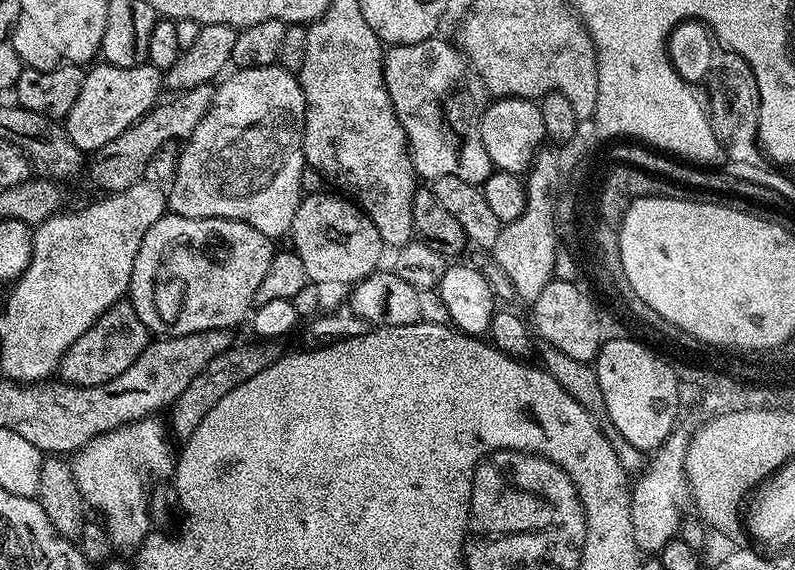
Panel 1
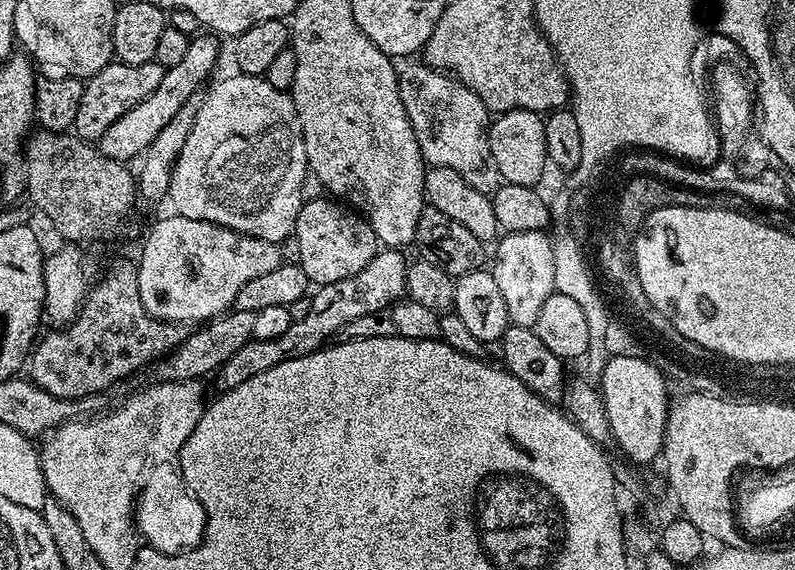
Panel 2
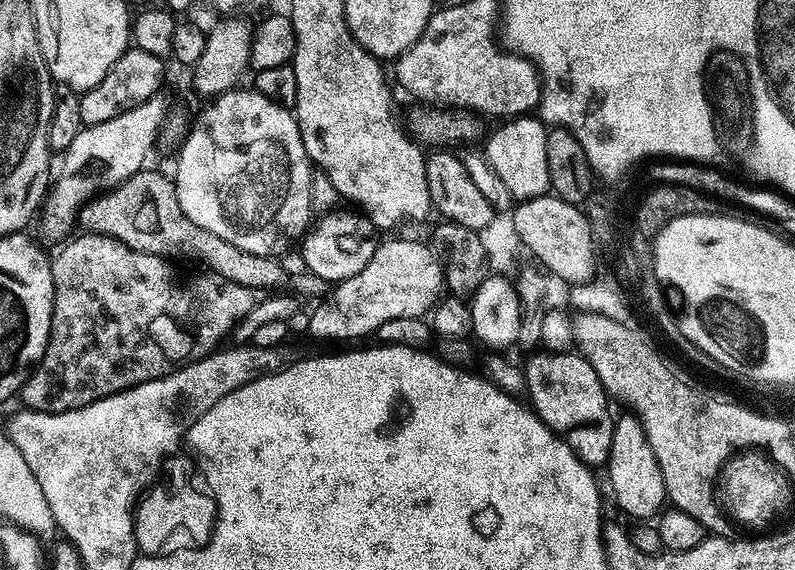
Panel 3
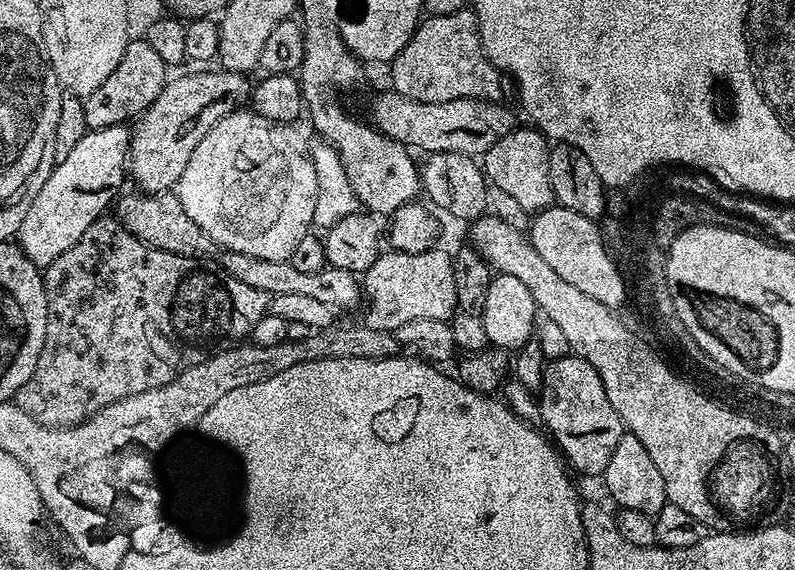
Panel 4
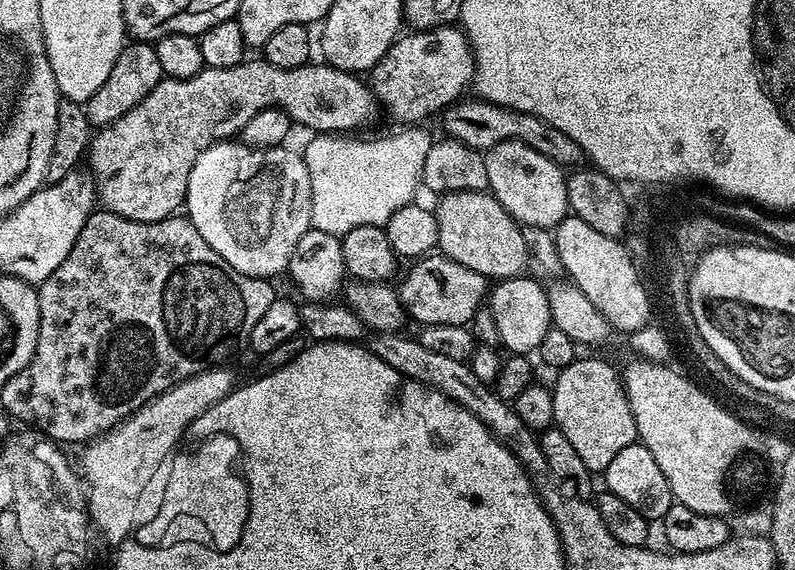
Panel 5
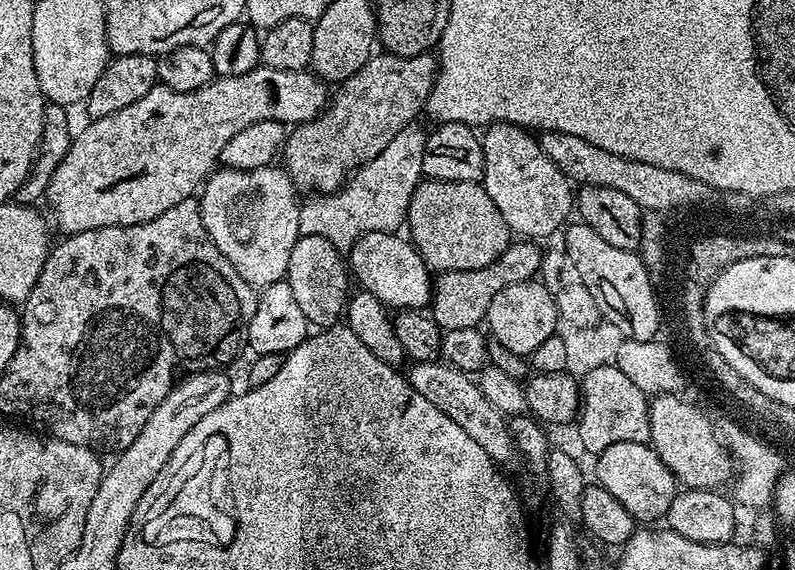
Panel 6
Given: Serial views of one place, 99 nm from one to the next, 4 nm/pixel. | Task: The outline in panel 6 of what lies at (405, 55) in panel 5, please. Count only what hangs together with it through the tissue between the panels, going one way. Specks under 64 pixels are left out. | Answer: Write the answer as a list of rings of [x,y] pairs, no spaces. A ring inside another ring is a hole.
[[[423,52],[417,56],[371,56],[366,66],[358,70],[358,74],[354,74],[335,89],[328,107],[319,116],[305,124],[295,125],[287,133],[282,160],[284,156],[283,163],[286,165],[286,171],[292,175],[292,183],[301,189],[313,188],[312,192],[316,194],[339,191],[357,168],[377,158],[403,127],[413,123],[419,112],[421,115],[432,93],[437,71],[438,60],[432,52]]]

